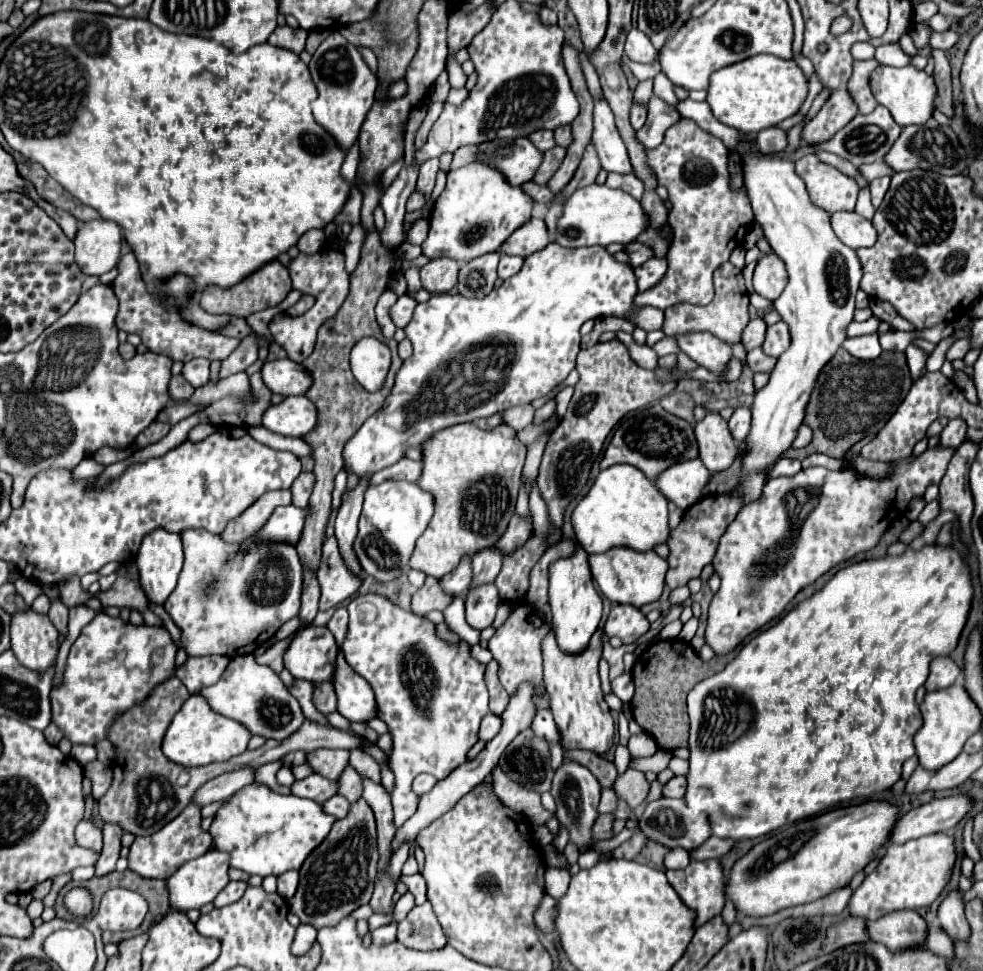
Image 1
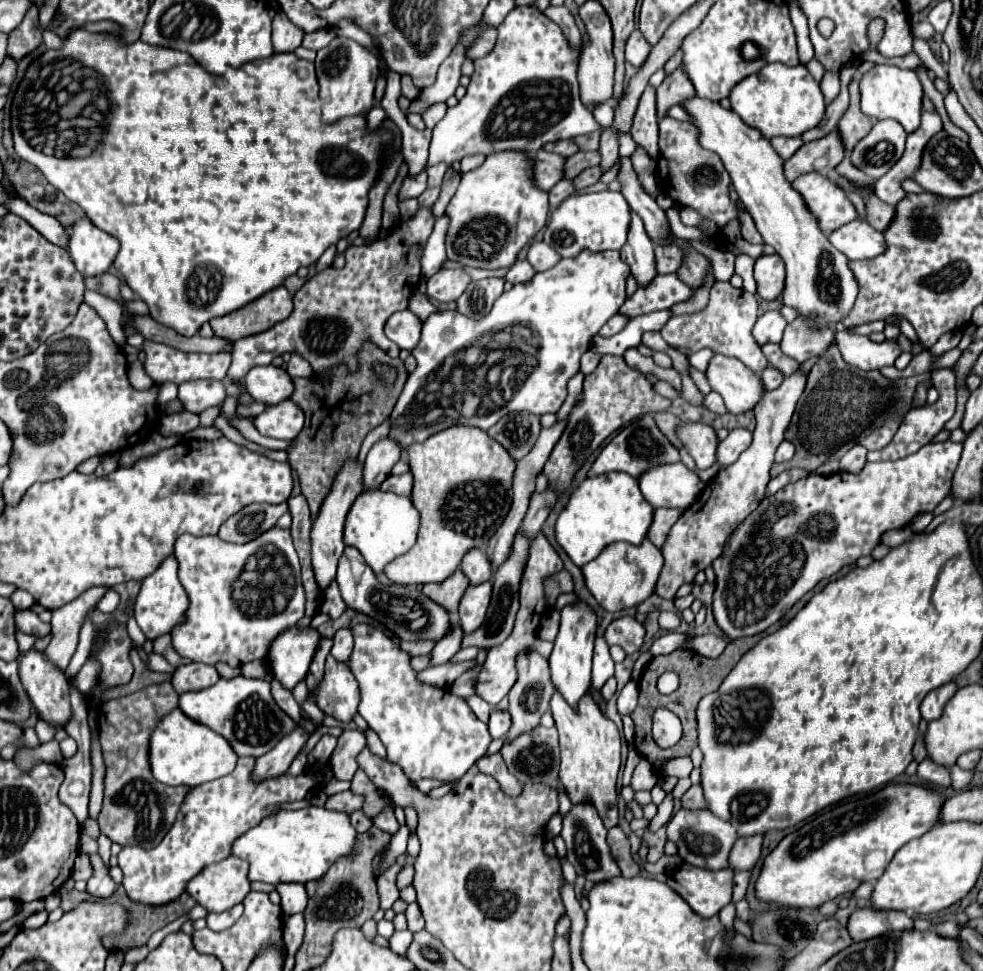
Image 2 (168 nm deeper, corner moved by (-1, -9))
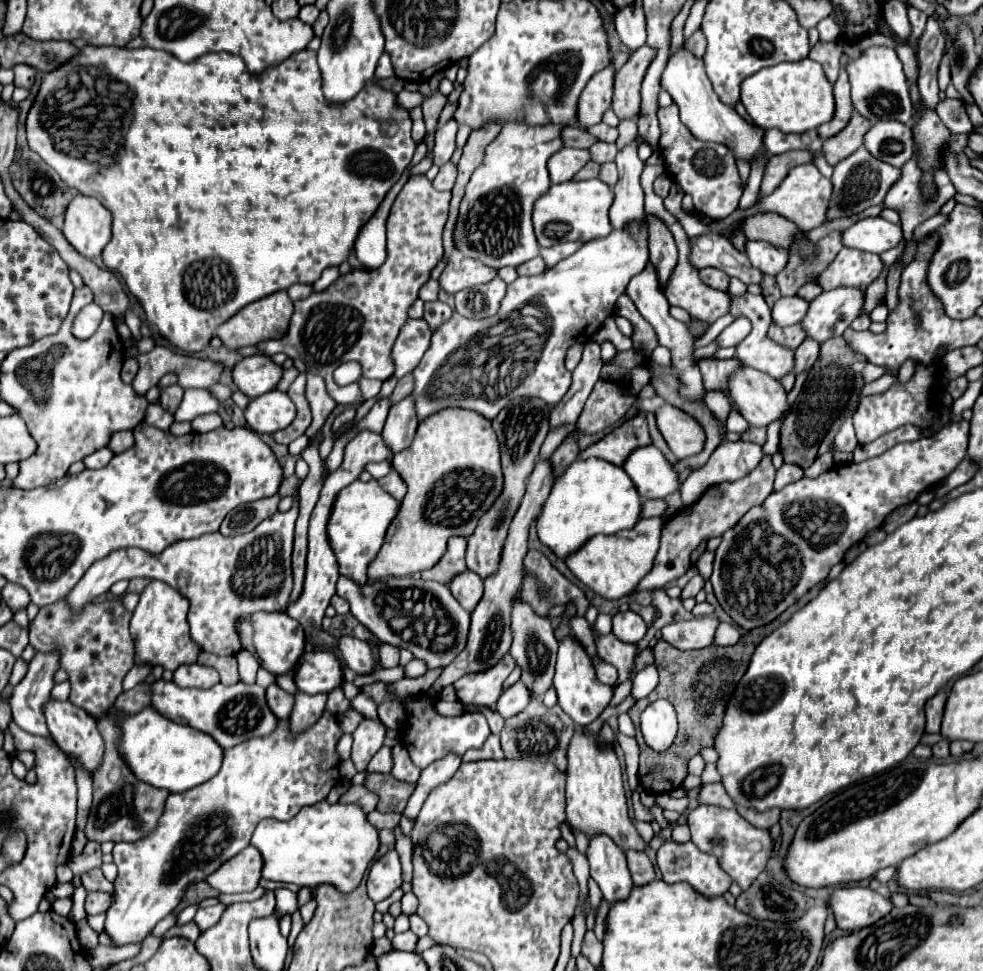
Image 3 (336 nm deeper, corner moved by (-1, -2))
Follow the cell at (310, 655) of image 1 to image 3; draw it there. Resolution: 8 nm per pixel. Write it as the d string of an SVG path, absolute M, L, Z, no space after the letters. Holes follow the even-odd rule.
M257 612L255 616L243 616L243 620L239 620L239 636L243 640L243 648L251 654L257 652L261 666L275 676L293 674L299 658L305 652L305 632L301 624L285 612Z

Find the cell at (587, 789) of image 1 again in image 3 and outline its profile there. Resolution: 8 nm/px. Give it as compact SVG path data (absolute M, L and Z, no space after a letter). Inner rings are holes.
M607 834L591 836L585 856L591 868L591 878L599 884L609 904L629 896L633 880L627 868L627 858Z

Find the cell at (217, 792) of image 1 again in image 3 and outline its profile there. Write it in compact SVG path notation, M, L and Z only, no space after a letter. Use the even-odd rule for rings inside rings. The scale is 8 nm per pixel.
M297 692L295 694L295 706L293 706L293 712L291 712L291 720L289 720L289 732L305 732L309 726L313 726L323 710L325 710L325 702L327 702L327 696L307 696L303 692Z

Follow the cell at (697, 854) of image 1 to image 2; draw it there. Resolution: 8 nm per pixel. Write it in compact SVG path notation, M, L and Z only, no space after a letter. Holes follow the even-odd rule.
M753 835L753 837L741 837L733 851L731 851L731 865L735 871L751 869L759 857L761 857L761 847L763 847L763 835Z

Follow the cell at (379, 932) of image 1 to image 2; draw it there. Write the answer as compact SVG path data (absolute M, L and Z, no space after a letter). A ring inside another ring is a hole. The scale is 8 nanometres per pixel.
M395 931L393 937L389 939L391 951L397 953L397 955L403 955L407 951L407 947L411 945L411 939L413 939L413 933L411 931Z

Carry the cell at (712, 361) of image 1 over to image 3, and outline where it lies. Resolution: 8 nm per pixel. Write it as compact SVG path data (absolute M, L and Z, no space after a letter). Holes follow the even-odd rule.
M741 364L727 378L727 388L731 402L751 426L767 426L789 410L785 388L751 366Z

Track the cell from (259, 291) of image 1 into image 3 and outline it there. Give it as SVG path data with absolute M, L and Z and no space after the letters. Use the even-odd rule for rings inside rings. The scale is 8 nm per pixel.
M281 290L281 292L275 292L267 298L261 298L257 302L251 302L247 304L245 308L241 308L235 316L231 316L227 322L223 322L219 328L217 328L217 336L221 338L221 342L235 350L235 348L241 348L241 346L255 346L259 340L265 340L265 338L279 338L283 336L283 332L287 330L287 324L289 324L289 318L293 314L293 302L289 300L287 292Z

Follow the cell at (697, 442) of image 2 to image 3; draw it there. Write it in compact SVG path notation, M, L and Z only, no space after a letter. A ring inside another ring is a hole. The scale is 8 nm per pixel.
M665 404L655 412L655 416L663 438L679 460L695 456L705 448L705 430L687 412Z

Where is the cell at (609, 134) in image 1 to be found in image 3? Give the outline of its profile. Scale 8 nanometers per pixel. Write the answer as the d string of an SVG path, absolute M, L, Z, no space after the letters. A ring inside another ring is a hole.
M653 214L647 216L647 230L649 230L649 254L651 254L649 260L657 268L657 276L663 286L667 282L667 276L671 276L677 264L677 244L667 224Z

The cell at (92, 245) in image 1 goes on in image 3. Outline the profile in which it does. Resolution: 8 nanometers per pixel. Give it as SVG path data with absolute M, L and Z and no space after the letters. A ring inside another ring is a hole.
M77 194L65 212L63 234L79 254L97 258L111 238L111 212L97 198Z

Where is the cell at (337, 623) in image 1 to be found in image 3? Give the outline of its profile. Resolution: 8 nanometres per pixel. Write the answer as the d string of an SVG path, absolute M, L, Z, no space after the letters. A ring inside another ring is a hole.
M341 636L339 644L337 644L345 664L353 670L353 672L371 672L371 650L367 648L367 644L355 636Z

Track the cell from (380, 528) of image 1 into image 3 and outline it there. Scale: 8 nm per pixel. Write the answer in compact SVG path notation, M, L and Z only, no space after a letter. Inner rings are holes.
M355 480L355 484L349 484L345 492L339 494L339 500L335 500L335 508L331 512L327 534L331 540L331 548L335 548L337 552L341 574L347 574L361 584L367 582L367 566L375 560L379 548L385 544L387 528L399 514L399 506L401 502L395 500L389 492L385 492L377 484L377 480Z

